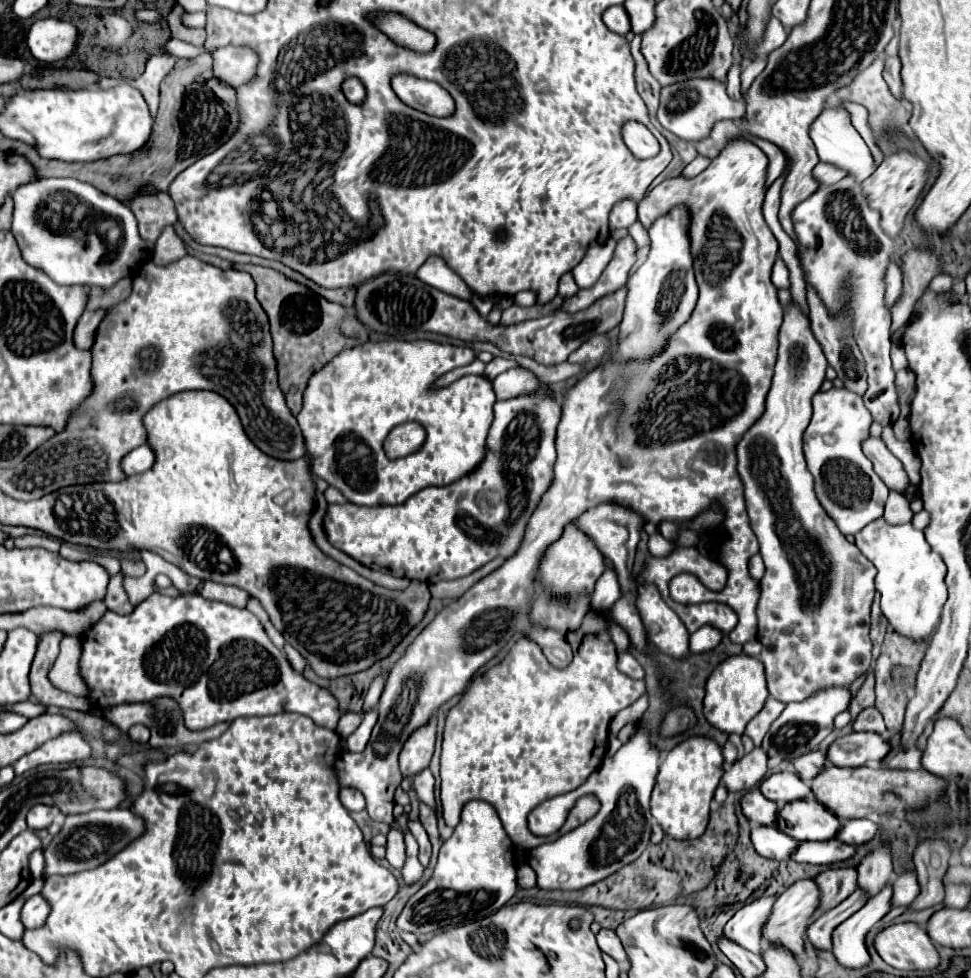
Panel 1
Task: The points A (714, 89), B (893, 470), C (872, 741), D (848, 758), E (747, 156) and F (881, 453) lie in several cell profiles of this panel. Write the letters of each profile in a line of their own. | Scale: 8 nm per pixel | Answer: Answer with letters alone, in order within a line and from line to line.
A
B F
C D
E

